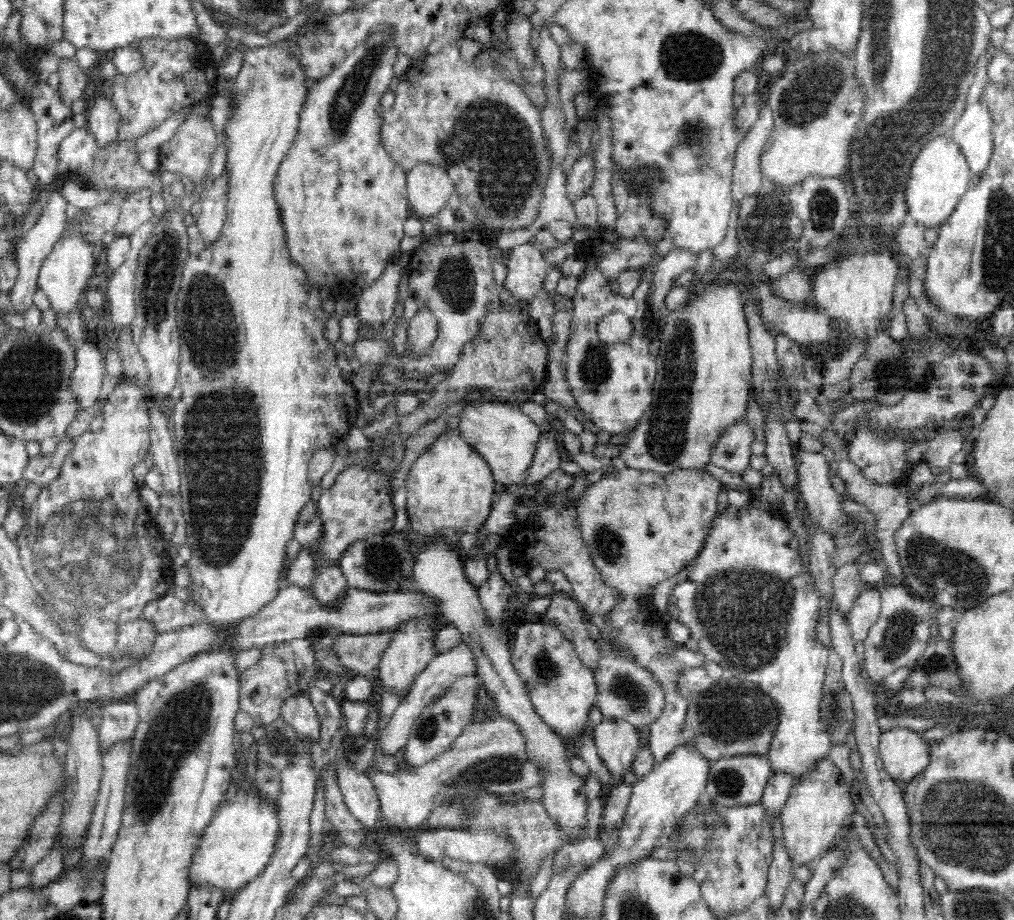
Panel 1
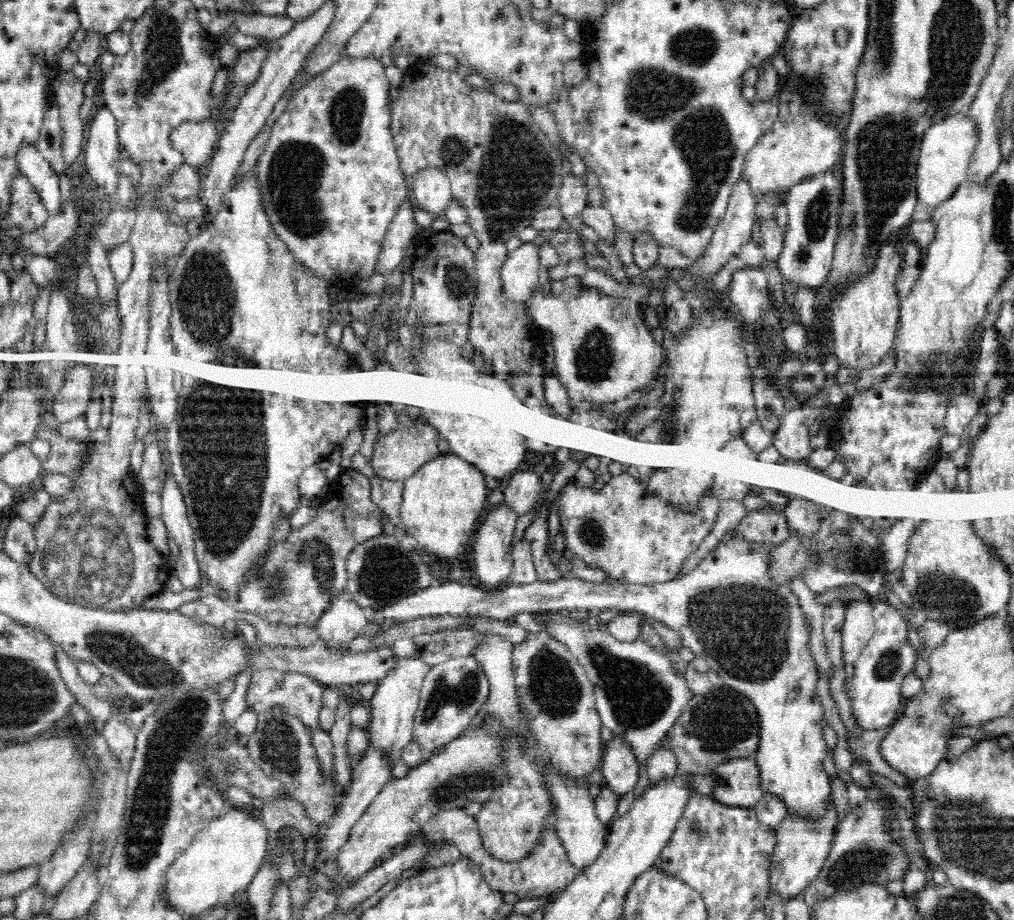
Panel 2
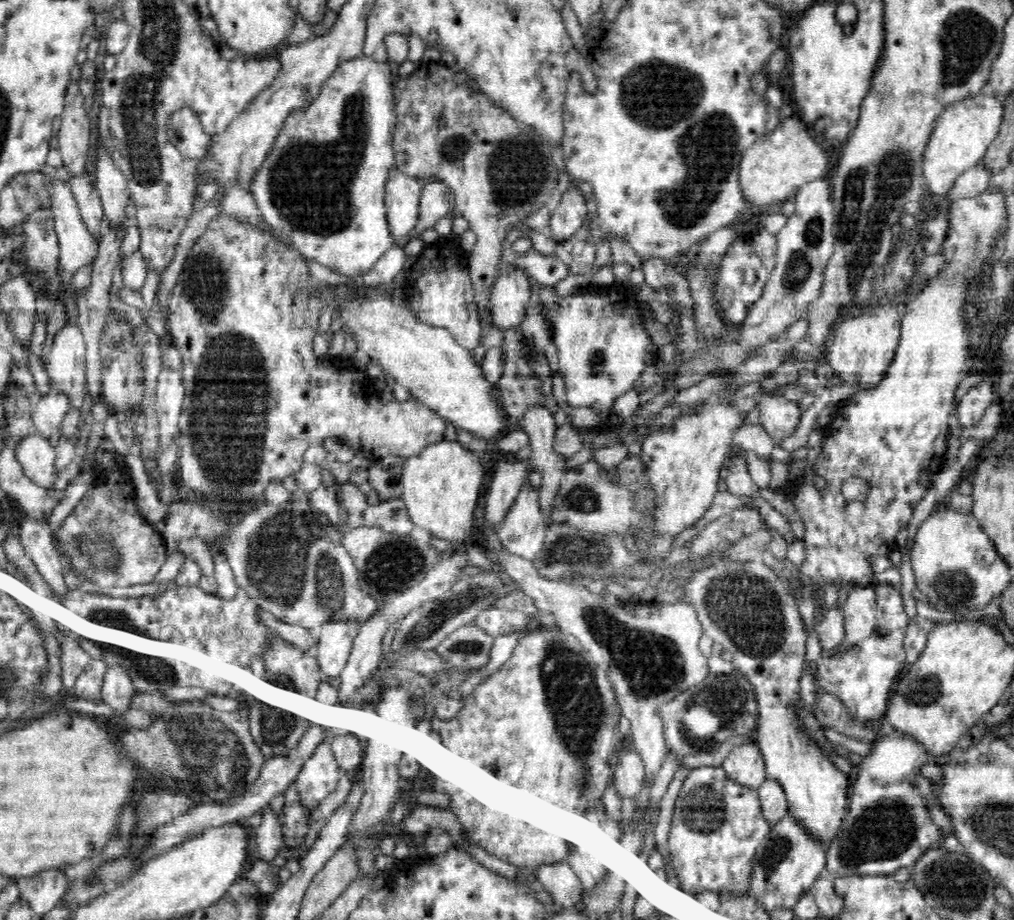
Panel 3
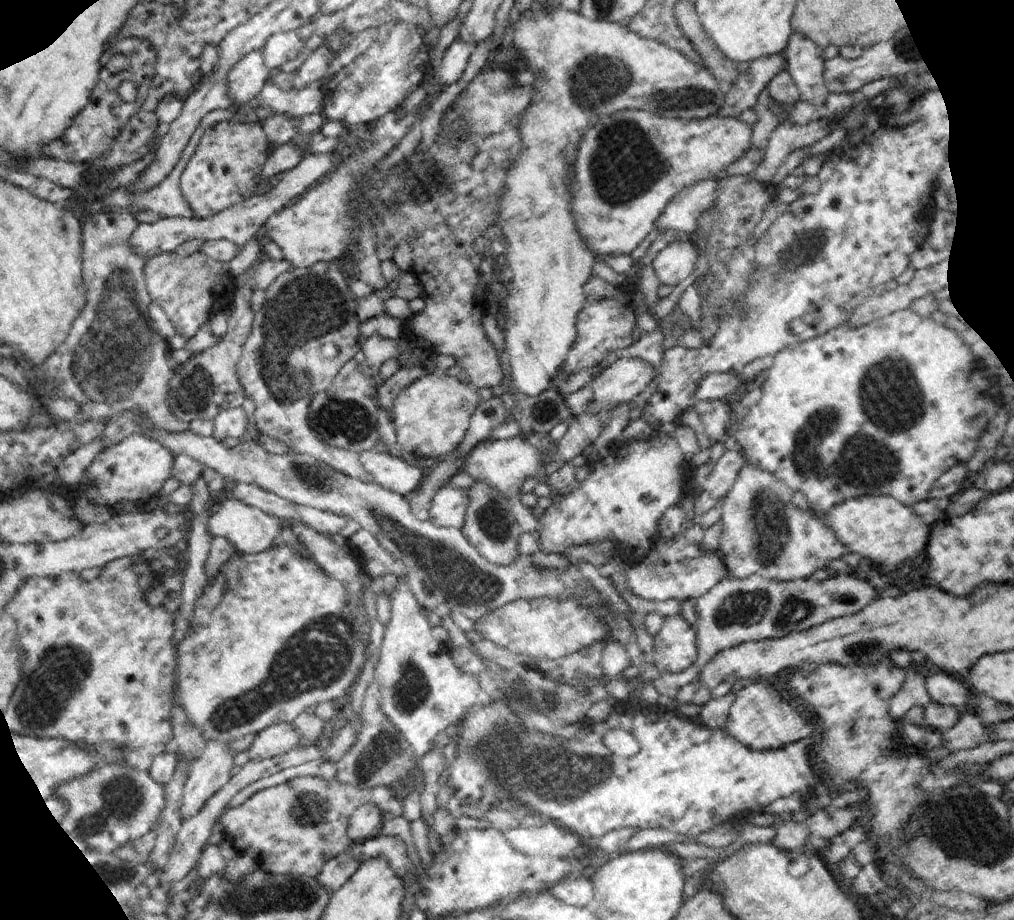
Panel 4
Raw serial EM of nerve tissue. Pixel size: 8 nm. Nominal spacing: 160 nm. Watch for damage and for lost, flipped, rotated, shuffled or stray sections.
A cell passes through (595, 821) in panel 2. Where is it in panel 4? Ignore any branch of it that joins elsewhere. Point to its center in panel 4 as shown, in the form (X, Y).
(210, 773)

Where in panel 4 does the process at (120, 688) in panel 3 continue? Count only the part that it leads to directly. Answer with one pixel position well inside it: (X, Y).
(241, 223)

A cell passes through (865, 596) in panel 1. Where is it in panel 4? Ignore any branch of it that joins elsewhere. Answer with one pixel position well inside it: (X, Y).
(546, 841)

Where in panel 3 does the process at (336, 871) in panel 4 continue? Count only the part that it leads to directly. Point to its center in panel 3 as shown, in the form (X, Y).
(774, 804)

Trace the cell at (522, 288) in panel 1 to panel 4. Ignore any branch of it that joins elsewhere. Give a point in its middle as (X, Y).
(622, 382)

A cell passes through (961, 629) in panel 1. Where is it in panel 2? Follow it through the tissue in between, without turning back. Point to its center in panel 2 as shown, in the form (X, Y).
(977, 676)

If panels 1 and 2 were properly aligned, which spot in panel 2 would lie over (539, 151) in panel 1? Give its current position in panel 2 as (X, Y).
(540, 146)

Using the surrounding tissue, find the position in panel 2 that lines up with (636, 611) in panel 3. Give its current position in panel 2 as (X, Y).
(628, 631)

